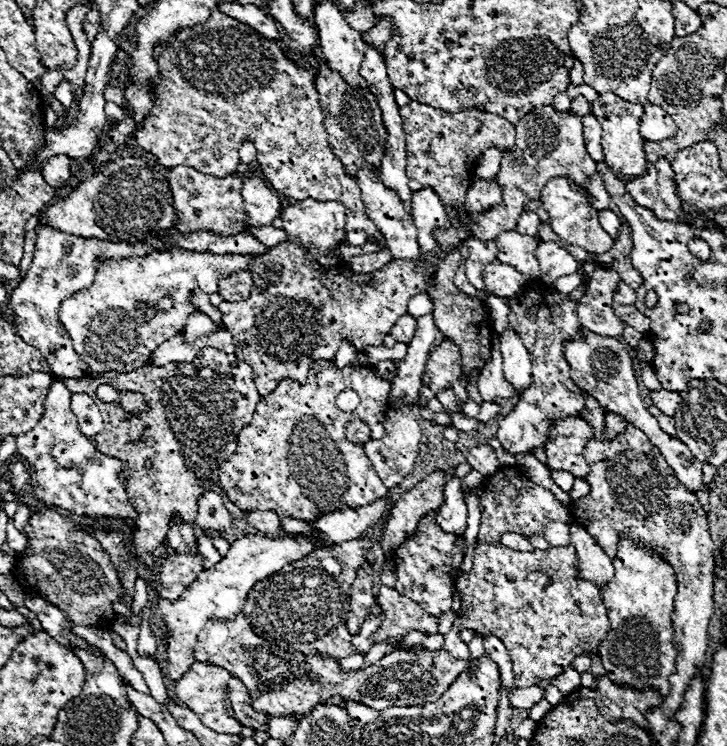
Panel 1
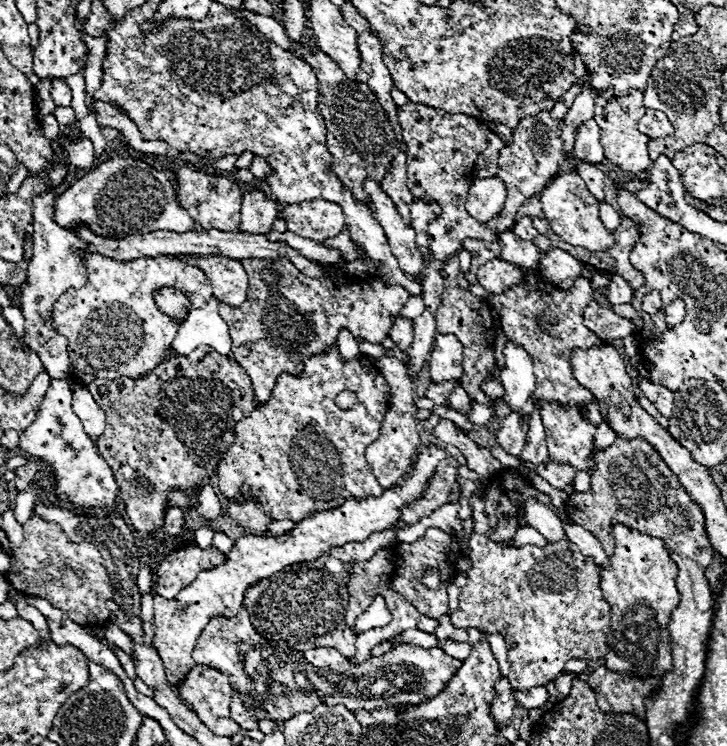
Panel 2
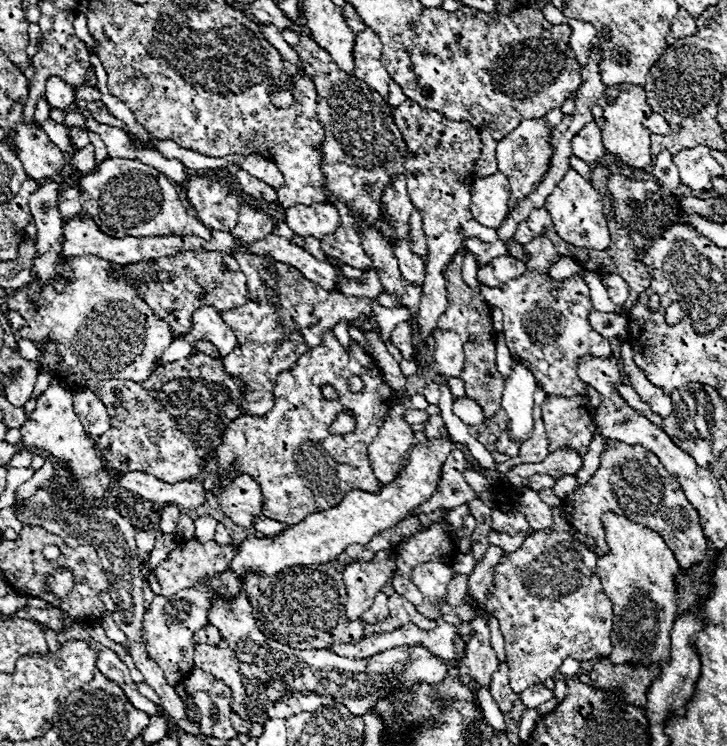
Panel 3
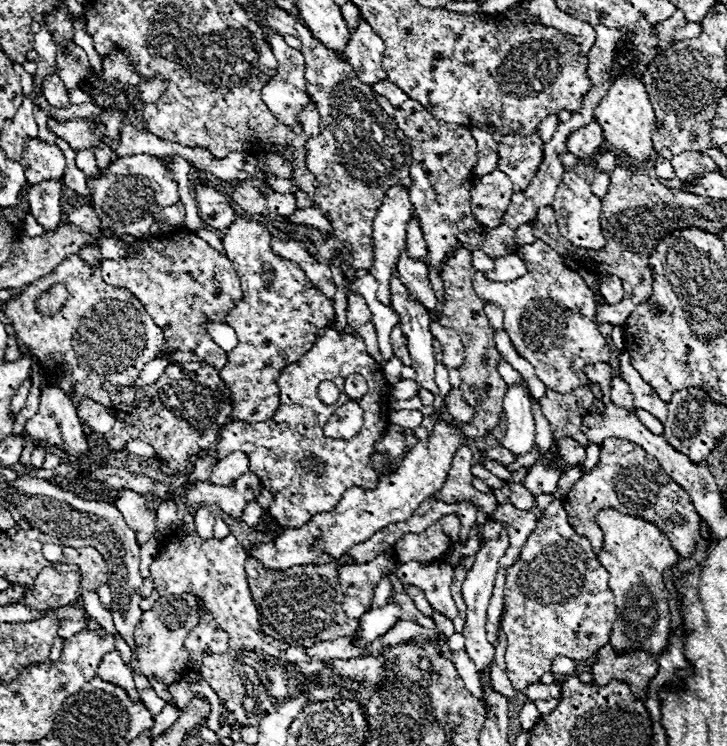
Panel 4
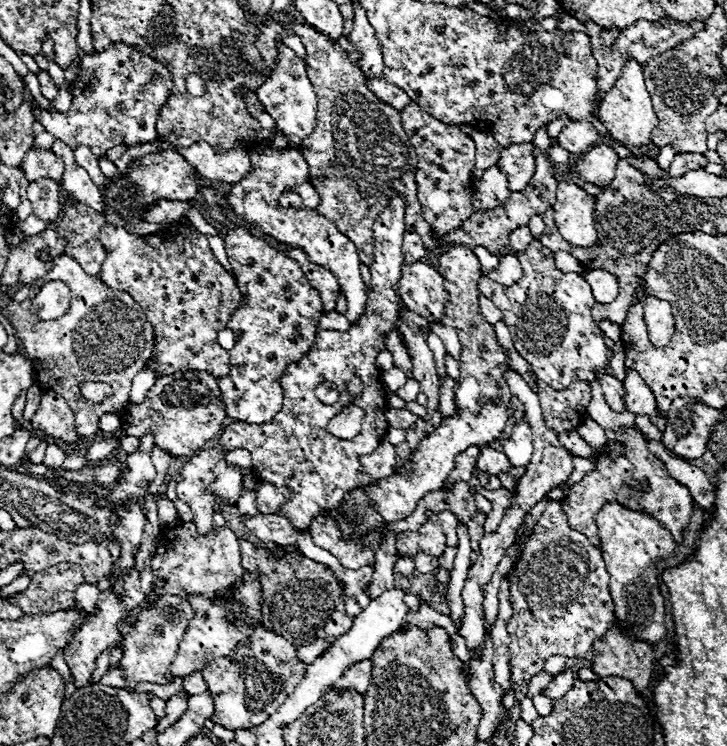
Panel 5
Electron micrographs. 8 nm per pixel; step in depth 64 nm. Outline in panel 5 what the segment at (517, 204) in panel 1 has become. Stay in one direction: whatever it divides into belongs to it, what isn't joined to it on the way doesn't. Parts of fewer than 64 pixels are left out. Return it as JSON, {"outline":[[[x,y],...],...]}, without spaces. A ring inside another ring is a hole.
{"outline":[[[532,142],[524,144],[510,144],[508,148],[500,150],[498,168],[508,176],[510,190],[524,190],[534,174],[534,156],[532,156]]]}

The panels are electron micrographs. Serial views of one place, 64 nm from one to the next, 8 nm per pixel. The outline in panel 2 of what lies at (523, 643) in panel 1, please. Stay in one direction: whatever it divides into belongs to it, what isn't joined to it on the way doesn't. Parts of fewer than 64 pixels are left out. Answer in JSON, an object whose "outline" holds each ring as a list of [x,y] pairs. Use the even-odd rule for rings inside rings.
{"outline":[[[474,494],[470,508],[476,522],[472,532],[472,570],[458,608],[450,612],[450,622],[456,628],[484,628],[488,634],[500,632],[504,636],[510,662],[508,680],[516,692],[546,686],[562,674],[570,658],[604,658],[608,654],[606,640],[612,608],[602,596],[592,556],[584,556],[568,538],[554,544],[546,542],[544,546],[500,548],[486,536],[490,526],[484,500]]]}

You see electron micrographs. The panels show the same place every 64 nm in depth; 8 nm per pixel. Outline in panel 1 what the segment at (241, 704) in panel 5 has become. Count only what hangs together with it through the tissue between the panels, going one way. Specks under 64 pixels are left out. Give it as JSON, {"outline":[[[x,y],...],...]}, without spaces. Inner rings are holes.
{"outline":[[[170,554],[162,560],[160,566],[160,586],[162,590],[158,590],[158,594],[166,600],[174,600],[180,596],[180,592],[192,584],[192,580],[196,580],[198,570],[202,570],[202,556],[200,554]],[[242,612],[234,620],[212,620],[206,624],[198,636],[196,660],[214,662],[240,678],[252,696],[252,708],[268,716],[304,714],[332,696],[368,704],[376,710],[400,704],[418,706],[438,700],[458,674],[470,666],[468,660],[456,660],[446,650],[394,650],[368,668],[342,672],[336,658],[292,654],[276,642],[258,638]]]}

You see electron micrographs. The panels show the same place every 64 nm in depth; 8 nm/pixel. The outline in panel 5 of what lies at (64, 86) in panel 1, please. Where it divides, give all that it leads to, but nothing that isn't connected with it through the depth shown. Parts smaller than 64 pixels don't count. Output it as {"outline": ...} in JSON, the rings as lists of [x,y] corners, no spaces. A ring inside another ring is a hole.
{"outline":[[[40,70],[36,76],[38,76],[38,80],[40,80],[40,92],[42,92],[42,96],[44,96],[46,100],[54,100],[56,94],[58,94],[58,88],[54,86],[52,78],[48,76],[48,72]]]}

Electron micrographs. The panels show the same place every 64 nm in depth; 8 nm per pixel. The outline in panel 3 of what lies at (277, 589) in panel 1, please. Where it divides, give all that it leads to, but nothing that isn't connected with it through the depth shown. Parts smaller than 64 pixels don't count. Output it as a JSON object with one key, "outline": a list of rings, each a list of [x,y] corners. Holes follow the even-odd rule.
{"outline":[[[436,510],[436,512],[406,518],[394,528],[378,532],[368,544],[348,546],[348,550],[342,552],[336,560],[328,564],[320,564],[320,568],[292,566],[292,568],[286,568],[284,572],[278,572],[276,576],[248,574],[244,580],[244,590],[248,598],[252,600],[256,626],[264,634],[270,634],[272,638],[276,638],[276,642],[284,642],[300,650],[302,648],[328,648],[332,642],[338,642],[338,640],[342,642],[360,640],[364,636],[364,624],[350,622],[344,616],[344,582],[342,582],[344,566],[352,562],[368,562],[378,550],[394,548],[400,542],[400,538],[412,532],[420,532],[444,516],[446,516],[446,510]]]}

